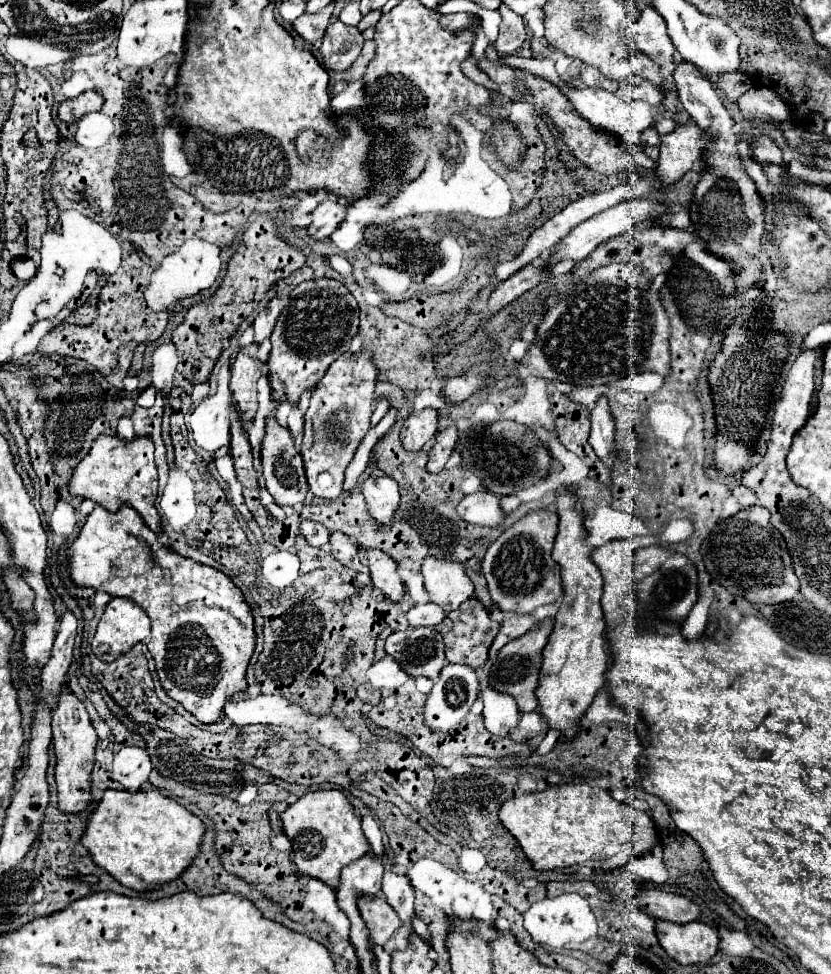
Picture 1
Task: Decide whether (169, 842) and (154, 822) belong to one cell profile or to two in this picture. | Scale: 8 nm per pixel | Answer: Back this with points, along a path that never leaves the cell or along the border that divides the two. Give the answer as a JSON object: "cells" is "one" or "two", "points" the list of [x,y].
{"cells":"one","points":[[163,830]]}

